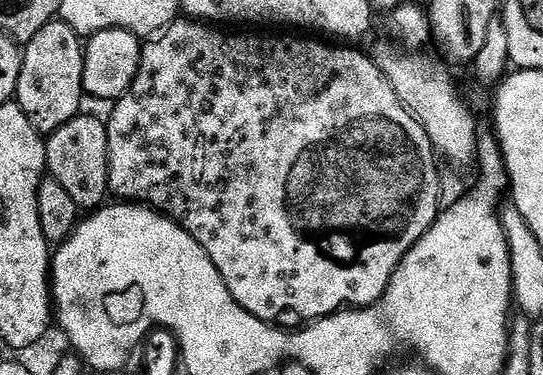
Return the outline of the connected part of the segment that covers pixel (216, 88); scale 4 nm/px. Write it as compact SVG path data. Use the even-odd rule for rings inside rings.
M178 18L178 19L176 19L176 20L174 20L174 21L173 21L173 23L172 23L172 24L170 24L170 25L169 25L169 27L168 27L168 28L166 28L166 29L165 29L165 31L164 31L164 32L162 32L162 33L160 33L160 35L158 35L158 36L157 36L157 37L156 37L156 38L153 38L153 39L150 39L150 40L149 40L149 41L148 41L148 43L146 43L146 44L145 44L145 45L144 45L144 47L142 47L142 50L141 50L141 52L142 52L142 60L141 60L141 61L140 61L140 62L139 62L139 70L138 70L138 76L137 76L137 77L135 77L135 79L134 79L134 82L133 82L133 85L132 85L132 86L130 86L130 88L129 88L129 89L128 89L128 90L127 90L127 92L126 92L126 93L124 93L124 94L123 94L123 95L122 95L122 96L121 96L121 98L120 98L120 99L119 99L119 100L117 100L117 101L116 101L116 103L114 103L114 104L113 104L113 105L112 105L112 108L113 108L113 113L111 113L111 114L110 114L110 116L107 116L107 127L108 127L108 129L109 129L109 191L110 191L110 193L112 193L112 195L113 195L113 196L114 196L114 197L117 197L117 198L120 198L120 199L121 199L121 200L122 200L122 201L125 201L125 202L136 202L136 203L139 203L139 204L148 204L148 205L149 205L149 207L151 207L151 208L156 208L156 209L157 209L157 211L159 211L159 212L164 212L164 213L165 213L165 215L166 215L166 216L168 216L168 217L169 217L169 219L171 219L171 220L174 220L174 221L175 221L175 222L176 222L176 224L182 224L182 225L183 225L183 226L184 226L184 228L185 228L185 229L187 229L187 231L188 231L188 232L189 232L189 233L191 233L191 235L192 235L192 236L193 236L193 237L194 237L194 238L195 238L195 242L199 242L199 243L200 243L200 244L201 244L201 245L202 245L202 246L203 246L203 250L207 250L207 254L208 254L208 255L209 255L209 257L210 257L210 258L211 258L211 262L215 262L215 270L219 270L219 274L223 274L223 282L227 282L227 290L231 290L231 294L232 294L232 295L233 295L233 297L234 297L234 298L235 298L235 302L239 302L239 306L243 306L243 310L247 310L247 311L248 311L248 312L250 312L250 313L251 313L251 314L255 314L255 318L259 318L259 319L260 319L260 320L266 320L266 321L267 321L267 322L268 322L268 323L269 323L269 324L276 324L276 325L278 325L278 326L280 326L280 327L282 327L282 328L284 328L284 329L286 329L286 330L297 330L297 329L300 329L300 328L301 328L301 327L302 327L302 326L304 326L304 325L306 325L306 324L308 324L308 323L310 323L310 322L312 322L312 321L315 321L315 320L322 320L322 319L323 319L323 318L324 318L324 317L325 317L325 316L329 316L329 315L330 315L330 314L332 314L332 312L340 312L340 311L342 311L342 310L344 310L344 309L346 309L346 308L348 308L348 307L350 307L350 306L352 306L352 307L355 307L355 308L367 308L367 307L370 307L370 306L372 306L372 305L374 305L374 304L376 304L376 303L377 303L377 301L378 301L378 300L380 300L380 299L381 299L381 297L382 297L382 296L384 296L384 294L385 294L385 291L386 291L386 290L387 290L387 286L388 286L388 285L389 285L389 283L390 283L390 282L391 282L391 278L392 278L392 277L393 277L393 275L394 275L394 274L395 274L395 270L396 270L396 269L397 269L397 267L398 267L398 266L399 266L399 262L403 262L403 258L404 258L404 257L405 257L405 255L406 255L406 254L407 254L407 253L409 253L409 252L410 252L410 251L411 251L411 249L413 249L413 247L414 247L414 246L415 246L415 242L419 242L419 238L423 238L423 234L424 234L424 233L425 233L425 231L427 231L427 229L429 229L429 227L431 227L431 225L432 225L432 224L433 224L433 223L435 223L435 222L436 222L436 221L437 221L437 218L438 218L438 215L439 215L439 201L440 201L440 199L441 199L441 172L440 172L440 171L439 171L439 167L438 167L438 168L437 168L437 160L438 160L438 161L439 161L439 156L438 156L438 153L437 153L437 152L436 152L436 151L435 151L435 149L434 149L434 146L433 146L433 143L432 143L432 142L431 142L431 138L427 138L427 130L423 130L423 126L419 126L419 122L418 122L418 121L417 121L417 120L416 120L416 119L415 119L415 117L414 117L414 116L412 116L412 115L411 115L411 113L409 113L409 111L408 111L408 110L407 110L407 106L403 106L403 102L402 102L402 101L401 101L401 99L400 99L400 98L399 98L399 94L395 94L395 90L394 90L394 89L393 89L393 87L392 87L392 86L391 86L391 82L387 82L387 78L386 78L386 77L385 77L385 75L384 75L384 74L383 74L383 70L379 70L379 66L378 66L378 65L377 65L377 64L376 64L376 63L375 63L375 61L373 61L373 58L372 58L372 55L369 55L369 54L366 54L366 53L365 53L365 56L364 56L364 54L363 54L363 53L361 53L361 52L356 52L356 50L355 50L355 49L353 49L353 48L356 48L356 47L353 47L353 46L342 46L342 45L341 45L341 44L340 44L340 43L337 43L337 42L326 42L326 41L325 41L325 40L324 40L324 39L321 39L321 38L313 38L313 39L317 39L317 40L308 40L308 38L307 38L307 37L305 37L305 36L308 36L308 35L305 35L305 34L293 34L293 35L297 35L297 36L248 36L248 34L247 34L247 33L245 33L245 32L248 32L248 31L245 31L245 30L226 30L226 29L225 29L225 28L224 28L224 27L221 27L221 26L214 26L214 25L213 25L213 24L212 24L212 23L209 23L209 22L202 22L202 21L200 21L200 20L194 20L194 19L192 19L192 18Z

